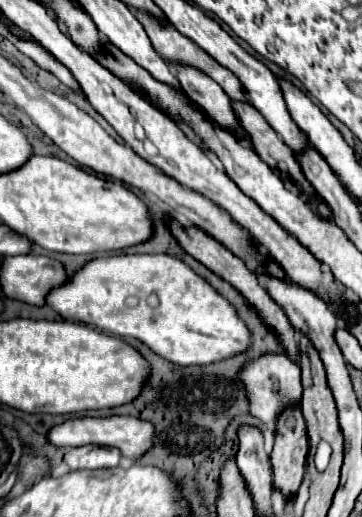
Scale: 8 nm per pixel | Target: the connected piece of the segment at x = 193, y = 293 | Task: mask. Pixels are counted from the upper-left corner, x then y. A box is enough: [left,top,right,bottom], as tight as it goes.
[48,254,252,366]

